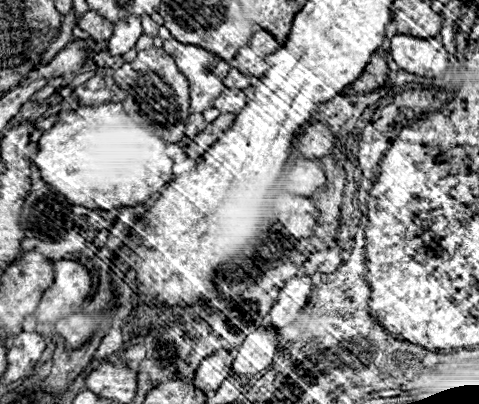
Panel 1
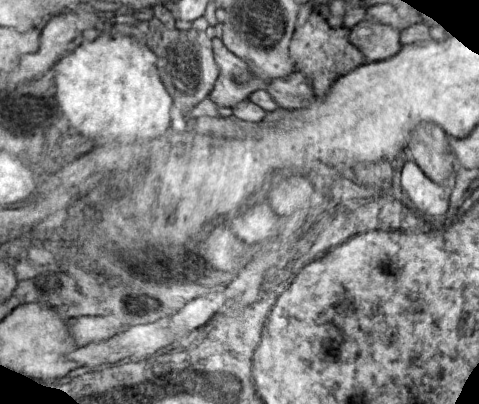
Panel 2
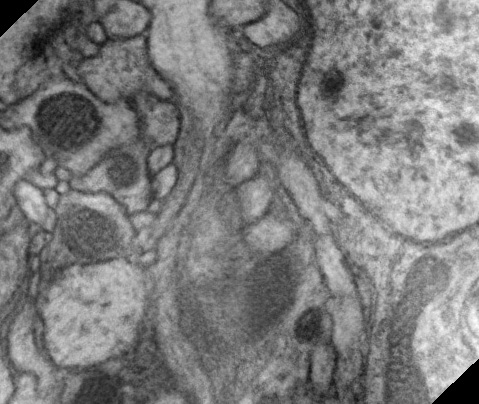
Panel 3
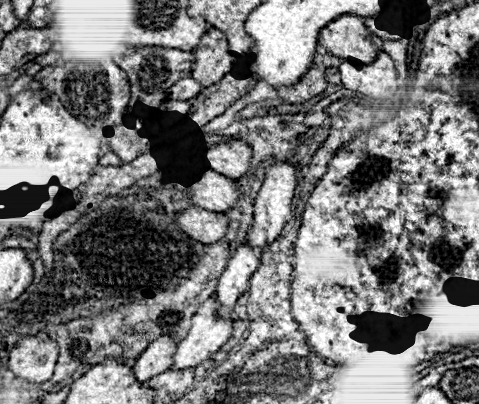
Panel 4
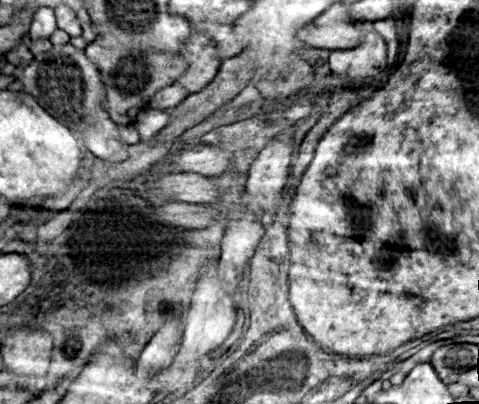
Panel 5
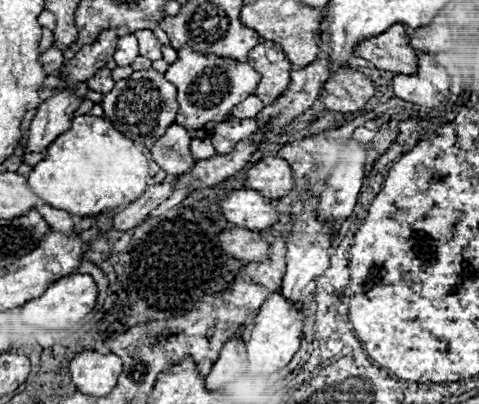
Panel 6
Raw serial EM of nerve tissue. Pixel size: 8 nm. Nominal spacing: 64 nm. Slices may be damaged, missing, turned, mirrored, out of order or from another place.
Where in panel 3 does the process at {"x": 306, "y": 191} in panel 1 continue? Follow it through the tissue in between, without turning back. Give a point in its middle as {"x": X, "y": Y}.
{"x": 254, "y": 198}

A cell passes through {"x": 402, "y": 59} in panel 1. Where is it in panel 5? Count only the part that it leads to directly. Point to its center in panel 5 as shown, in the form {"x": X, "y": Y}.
{"x": 368, "y": 59}

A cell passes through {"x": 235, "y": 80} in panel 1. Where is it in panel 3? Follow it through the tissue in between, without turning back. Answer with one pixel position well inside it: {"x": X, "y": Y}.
{"x": 160, "y": 158}

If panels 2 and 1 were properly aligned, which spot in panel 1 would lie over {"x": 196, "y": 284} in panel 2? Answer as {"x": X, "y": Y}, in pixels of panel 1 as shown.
{"x": 279, "y": 264}

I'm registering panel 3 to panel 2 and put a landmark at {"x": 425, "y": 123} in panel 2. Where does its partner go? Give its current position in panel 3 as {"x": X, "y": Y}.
{"x": 216, "y": 0}

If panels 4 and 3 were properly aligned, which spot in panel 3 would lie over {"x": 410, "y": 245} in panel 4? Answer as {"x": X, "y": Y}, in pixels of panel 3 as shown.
{"x": 411, "y": 100}

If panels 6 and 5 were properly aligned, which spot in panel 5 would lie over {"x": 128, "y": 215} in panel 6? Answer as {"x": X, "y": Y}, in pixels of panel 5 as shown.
{"x": 61, "y": 195}

